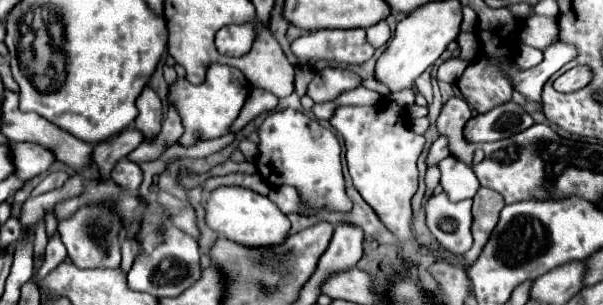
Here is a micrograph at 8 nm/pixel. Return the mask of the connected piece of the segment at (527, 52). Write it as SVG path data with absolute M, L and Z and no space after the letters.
M521 46L521 52L515 60L515 64L519 64L519 68L533 68L535 64L539 64L539 60L543 60L543 52L531 46Z

